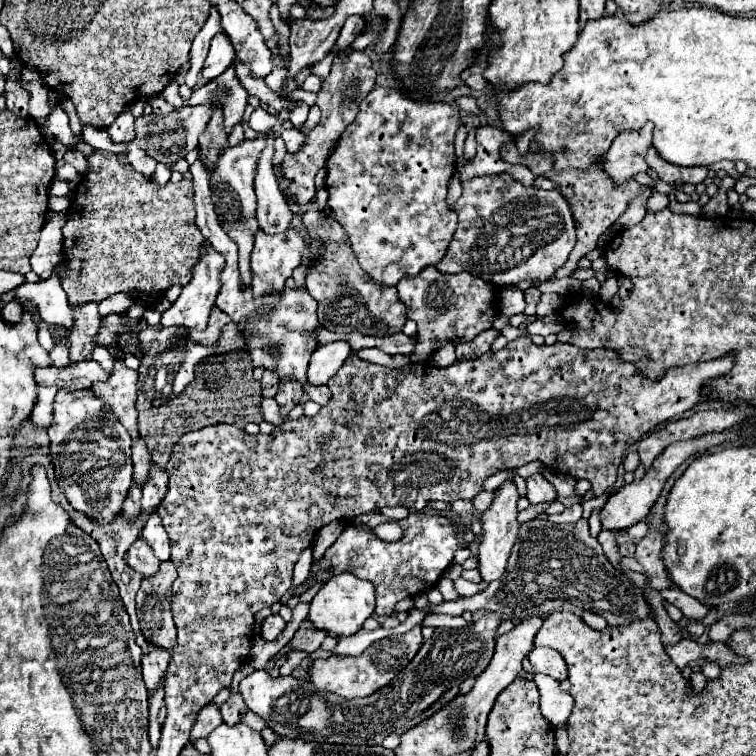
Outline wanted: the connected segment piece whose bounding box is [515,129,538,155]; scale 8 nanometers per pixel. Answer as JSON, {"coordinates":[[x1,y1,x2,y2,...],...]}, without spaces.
{"coordinates":[[538,129,528,130,524,134,516,138,516,146,521,155,525,155,528,152,529,145,537,132]]}

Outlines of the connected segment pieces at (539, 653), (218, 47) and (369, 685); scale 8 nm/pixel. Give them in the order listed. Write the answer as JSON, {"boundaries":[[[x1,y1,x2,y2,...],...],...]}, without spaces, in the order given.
{"boundaries":[[[535,647,531,653,529,653,529,661,531,665,539,671,539,673,545,673,557,681,563,681,567,679,567,667,565,667,565,659,549,649,549,647]],[[217,33,213,39,211,39,211,49,209,49,209,55,205,59,205,65,203,65,203,79,205,81,213,81,217,79,233,61,233,45,229,41,229,37,225,33]],[[413,627,405,635,399,637,389,637,373,643,363,655,359,657,343,657,343,655,333,655,329,659,317,659,315,665,311,667,311,683,317,689,325,689,329,693,337,693,345,699,357,699,357,697,367,697,387,685,421,649,423,645,423,635,421,627]]]}

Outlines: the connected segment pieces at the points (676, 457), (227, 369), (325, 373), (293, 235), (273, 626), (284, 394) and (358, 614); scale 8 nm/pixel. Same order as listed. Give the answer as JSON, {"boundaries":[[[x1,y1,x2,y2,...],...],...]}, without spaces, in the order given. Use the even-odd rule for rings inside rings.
{"boundaries":[[[729,429,729,431,723,431,723,433,711,433,711,435,703,435,703,437,697,437,697,439,673,443,663,455,659,455,659,457,655,459,651,471,645,473,645,477,643,477,641,481,633,481,633,483,629,483,629,485,623,485,617,493,609,495,605,507,599,511,599,519,601,519,603,529,621,531,621,529,627,529,627,527,631,527,631,525,643,521,643,519,649,515,649,511,651,511,653,503,657,501,657,497,661,495,665,481,671,477,671,473,673,473,685,459,689,459,691,455,695,455,695,453,699,453,699,451,703,451,703,449,709,449,709,447,713,447,713,445,719,445,719,443,723,443,725,439,735,439,735,437,737,437,735,429]],[[247,353,219,355,213,361,201,361,195,367,195,381,191,381,179,397,161,407,139,413,139,433,151,453,151,461,165,467,173,445,187,431,195,431,215,423,233,423,245,427,247,423,261,423,261,383,253,377,253,365]],[[335,341,319,347,311,355,309,371,307,371,307,381,311,385,325,385,337,369,345,363,345,359,351,355,351,349,345,341]],[[289,227,285,233,279,235,267,235,259,231,255,235,255,247,251,255,251,271,253,271,253,295,263,297,267,293,281,293,285,289,285,281,291,277,293,269,301,263,301,259,307,255,309,243,305,241,303,233]],[[271,615,261,625,261,637,265,641,273,641,273,639,277,639,281,635,283,629,285,629,285,621,281,619,281,615]],[[287,377,287,381,279,381,279,393,275,401,281,407,281,413,287,415,295,405,299,405,301,395,303,395,303,387,299,385,299,381,295,381,295,377]],[[341,573,341,575,335,575,317,591,309,607,309,619,315,629,325,631,331,637,349,637,349,635,355,635,363,627,363,621,371,617,373,611,375,611,373,585,351,573]]]}

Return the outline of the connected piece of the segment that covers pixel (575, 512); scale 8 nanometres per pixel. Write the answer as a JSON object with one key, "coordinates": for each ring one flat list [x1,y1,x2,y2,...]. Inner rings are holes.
{"coordinates":[[575,503,575,505,565,507,563,513,559,513,559,515,551,515,549,521,553,521,553,523,575,523,575,521,581,519,581,513,583,513,581,505]]}

